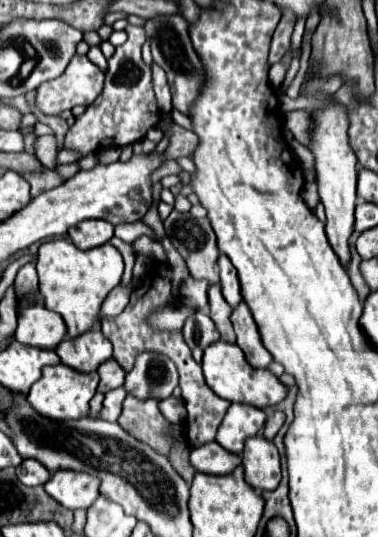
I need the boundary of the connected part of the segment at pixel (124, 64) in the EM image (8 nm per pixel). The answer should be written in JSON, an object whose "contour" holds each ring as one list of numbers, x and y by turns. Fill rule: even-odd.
{"contour":[[128,24,126,34,128,40,118,46,114,56,108,60,108,72,100,98,96,98,96,102,92,102,86,112,76,118,74,126,66,134,64,148,74,148,82,152,82,156,96,152,102,146,122,148,142,140,144,134,160,122,160,112,152,90,152,70,145,64,140,52,147,39,146,32,143,27]]}

